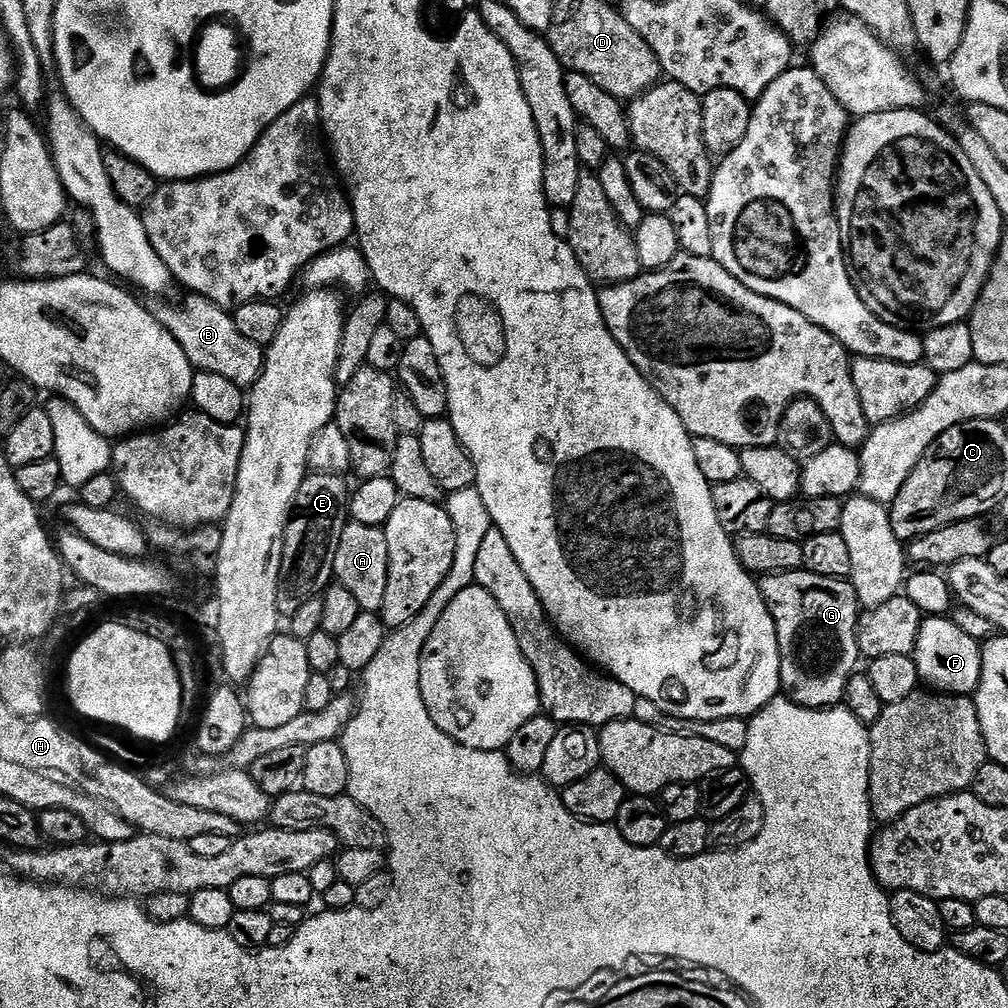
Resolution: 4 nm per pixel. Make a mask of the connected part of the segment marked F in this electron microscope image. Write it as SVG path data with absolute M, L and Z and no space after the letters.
M948 616L925 618L918 630L914 659L921 681L929 689L949 696L972 696L982 678L981 641L970 638Z

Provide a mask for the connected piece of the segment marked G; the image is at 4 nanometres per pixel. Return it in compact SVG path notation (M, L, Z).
M776 572L772 576L759 577L760 593L766 602L766 606L770 610L770 614L776 623L778 630L778 646L780 647L780 687L783 695L787 699L793 700L796 704L800 704L803 708L831 708L839 705L846 694L846 686L850 682L850 678L857 675L859 664L862 664L860 655L860 647L858 646L858 626L862 615L862 605L856 596L854 586L847 579L839 580L838 578L822 578L813 572Z

